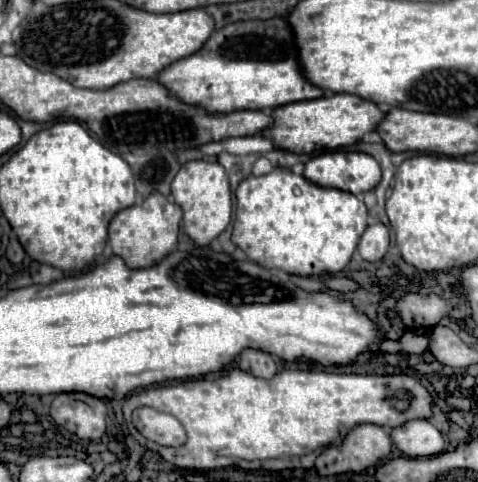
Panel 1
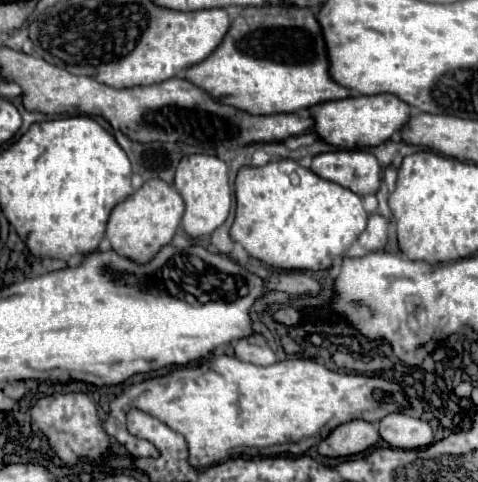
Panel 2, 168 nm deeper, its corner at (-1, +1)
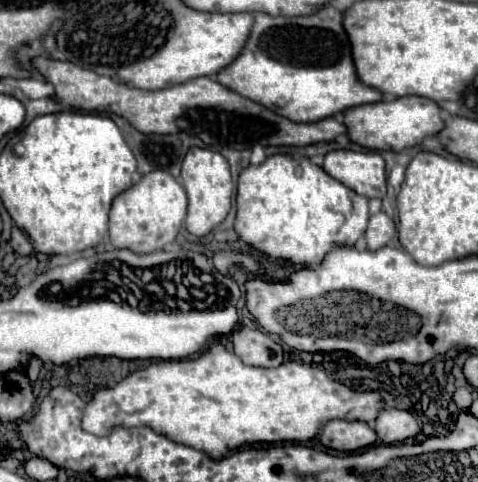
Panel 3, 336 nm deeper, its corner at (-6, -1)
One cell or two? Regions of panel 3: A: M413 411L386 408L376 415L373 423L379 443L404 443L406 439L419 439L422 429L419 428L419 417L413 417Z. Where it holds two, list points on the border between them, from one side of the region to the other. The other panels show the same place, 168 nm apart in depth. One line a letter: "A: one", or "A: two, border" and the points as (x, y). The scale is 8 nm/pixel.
A: one

